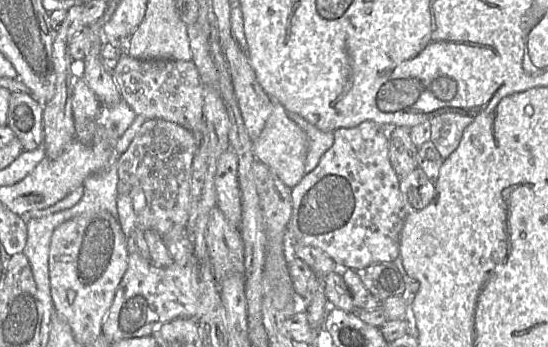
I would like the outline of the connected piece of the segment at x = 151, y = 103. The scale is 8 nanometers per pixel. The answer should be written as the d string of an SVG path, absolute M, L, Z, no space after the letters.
M122 54L112 76L122 99L136 115L174 122L191 132L204 123L203 84L192 61L139 60Z

